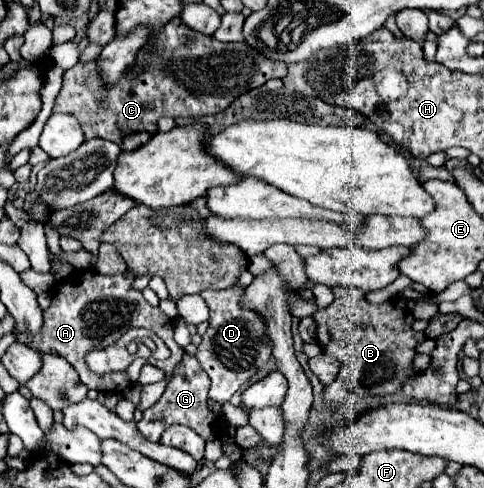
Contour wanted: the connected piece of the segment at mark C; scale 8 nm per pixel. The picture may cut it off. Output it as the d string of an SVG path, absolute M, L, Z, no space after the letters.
M179 16L169 20L165 30L161 30L159 42L165 46L165 52L155 56L151 66L139 76L123 76L117 86L105 90L103 100L97 100L103 90L97 64L75 64L63 74L63 88L57 96L53 112L69 112L77 116L87 140L101 136L117 142L121 150L133 150L157 134L157 120L161 116L187 118L189 112L183 100L189 94L199 96L207 104L209 114L217 114L223 112L237 96L263 86L269 78L287 76L287 64L269 62L245 42L223 44L213 36L189 30Z

